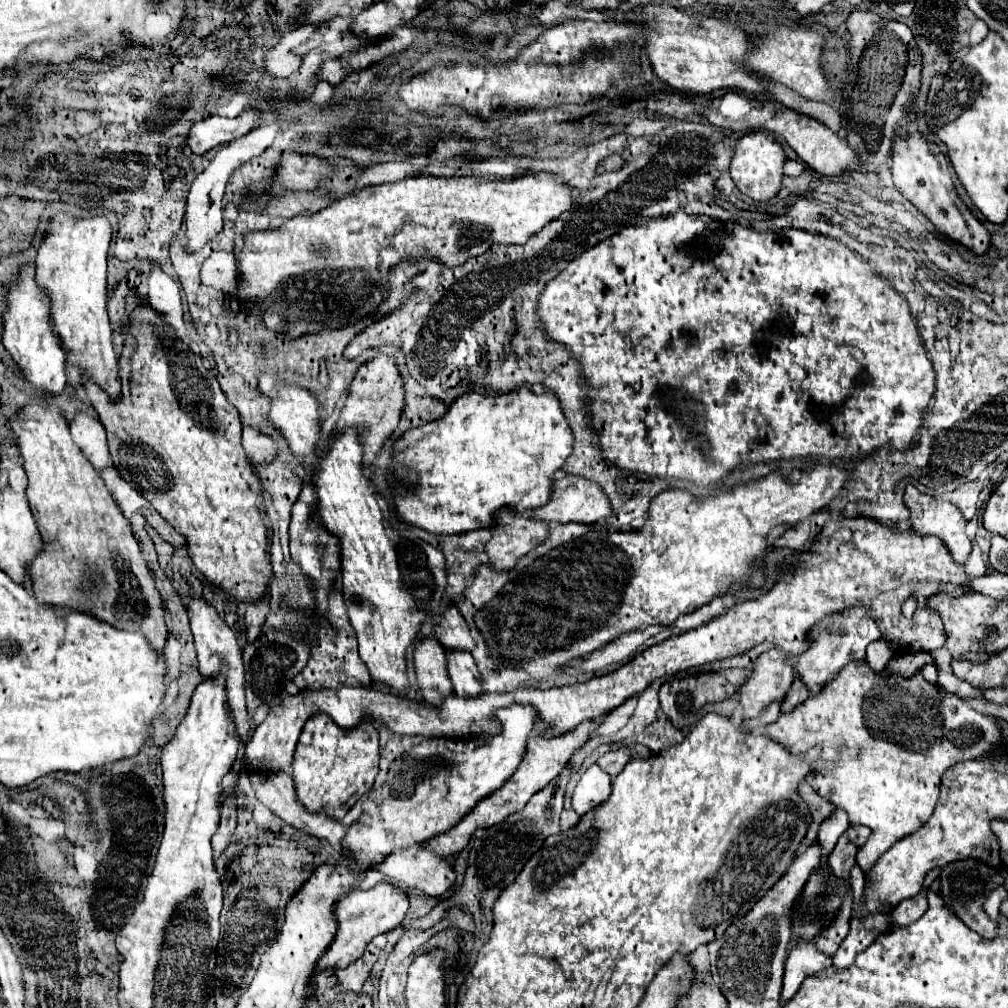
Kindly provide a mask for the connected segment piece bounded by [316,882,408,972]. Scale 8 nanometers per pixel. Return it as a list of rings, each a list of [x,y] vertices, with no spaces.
[[[380,882],[378,886],[374,886],[368,892],[362,892],[358,888],[352,890],[348,896],[344,896],[336,904],[336,910],[334,910],[334,916],[336,916],[336,922],[338,922],[336,938],[332,940],[328,950],[320,956],[320,960],[316,964],[316,970],[320,970],[320,972],[322,970],[342,970],[348,964],[356,962],[364,954],[366,946],[370,944],[370,940],[374,936],[390,932],[396,926],[400,926],[400,922],[406,916],[406,910],[408,910],[406,894],[398,888],[394,888],[388,882]]]

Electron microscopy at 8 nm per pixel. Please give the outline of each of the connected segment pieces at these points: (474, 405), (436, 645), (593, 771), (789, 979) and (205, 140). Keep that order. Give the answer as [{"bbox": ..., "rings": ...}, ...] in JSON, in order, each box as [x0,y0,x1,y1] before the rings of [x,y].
[{"bbox":[394,386,574,534],"rings":[[[526,386],[506,394],[480,394],[472,390],[460,396],[444,418],[408,430],[394,444],[396,460],[414,468],[418,476],[418,486],[412,494],[396,494],[396,510],[404,522],[434,534],[462,534],[478,528],[492,528],[494,514],[502,506],[516,508],[520,514],[528,516],[550,500],[554,474],[572,454],[572,446],[574,432],[564,416],[560,398],[550,388],[544,388],[542,394]]]},{"bbox":[414,636,454,706],"rings":[[[434,636],[424,638],[414,650],[416,678],[426,702],[440,706],[444,698],[454,694],[454,686],[446,666],[446,650]]]},{"bbox":[572,764,612,816],"rings":[[[592,764],[574,788],[572,808],[582,816],[596,804],[604,802],[610,796],[610,782],[612,778],[598,764]]]},{"bbox":[780,944,832,1006],"rings":[[[800,944],[800,948],[790,948],[784,966],[784,986],[780,994],[780,1006],[792,1000],[792,996],[808,976],[826,970],[830,964],[832,958],[818,952],[814,944]]]},{"bbox":[186,108,262,154],"rings":[[[248,108],[232,120],[218,114],[210,116],[192,126],[186,144],[194,154],[204,154],[220,144],[228,144],[240,136],[246,136],[260,122],[260,116],[262,112],[258,108]]]}]

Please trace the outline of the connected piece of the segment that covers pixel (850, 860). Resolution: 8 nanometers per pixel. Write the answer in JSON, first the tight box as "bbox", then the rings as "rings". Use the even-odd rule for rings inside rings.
{"bbox":[828,836,858,880],"rings":[[[842,836],[842,838],[838,840],[838,844],[834,846],[832,854],[828,856],[828,864],[830,864],[832,872],[836,872],[838,876],[846,876],[846,880],[848,880],[848,872],[850,872],[850,868],[856,864],[856,860],[854,860],[856,850],[858,850],[858,848],[852,846],[852,842],[848,842],[846,836]]]}

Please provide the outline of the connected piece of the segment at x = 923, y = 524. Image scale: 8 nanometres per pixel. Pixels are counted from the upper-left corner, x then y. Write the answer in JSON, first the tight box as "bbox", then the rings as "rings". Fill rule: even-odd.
{"bbox":[904,486,972,564],"rings":[[[906,486],[906,494],[904,494],[904,502],[906,506],[910,508],[910,522],[912,522],[912,528],[920,534],[934,534],[934,536],[940,536],[944,542],[948,542],[948,548],[952,552],[952,558],[958,562],[958,564],[964,564],[968,554],[972,552],[972,542],[970,538],[966,536],[966,524],[968,520],[964,518],[962,510],[952,504],[952,502],[946,502],[946,500],[938,500],[938,498],[932,498],[928,494],[922,494],[916,486]]]}

